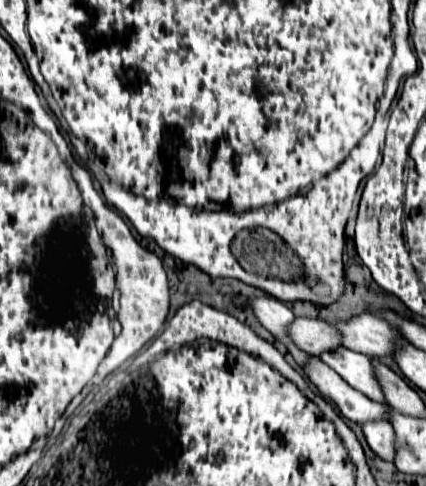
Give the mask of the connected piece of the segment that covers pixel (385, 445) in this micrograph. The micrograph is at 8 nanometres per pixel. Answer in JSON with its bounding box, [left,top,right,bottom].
[362,422,396,464]

